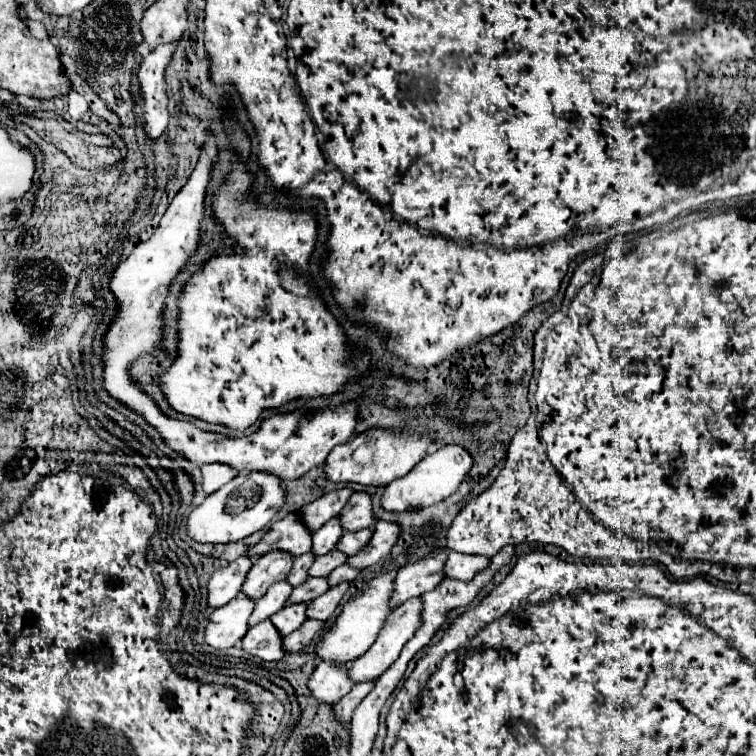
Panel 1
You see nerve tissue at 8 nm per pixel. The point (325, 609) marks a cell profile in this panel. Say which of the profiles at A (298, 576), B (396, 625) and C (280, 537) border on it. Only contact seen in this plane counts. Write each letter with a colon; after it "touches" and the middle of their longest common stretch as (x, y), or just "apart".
A: apart
B: apart
C: apart

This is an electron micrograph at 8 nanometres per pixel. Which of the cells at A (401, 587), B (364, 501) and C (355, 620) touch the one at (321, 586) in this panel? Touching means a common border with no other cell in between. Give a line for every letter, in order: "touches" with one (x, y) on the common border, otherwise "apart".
A: apart
B: apart
C: apart

